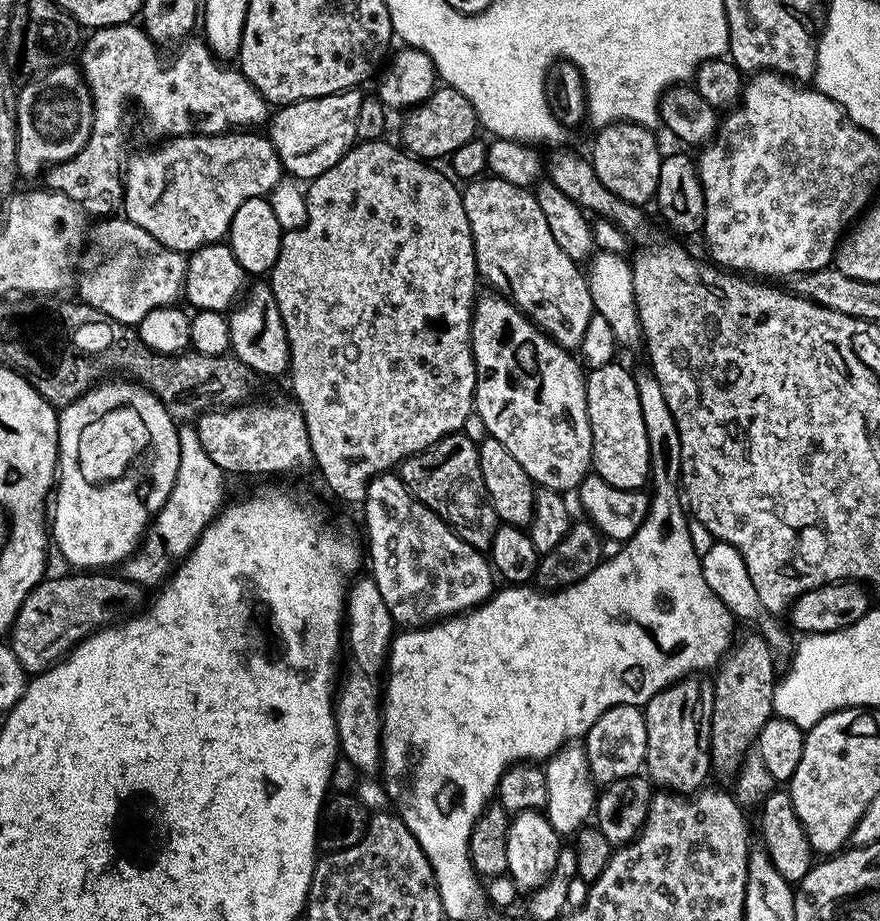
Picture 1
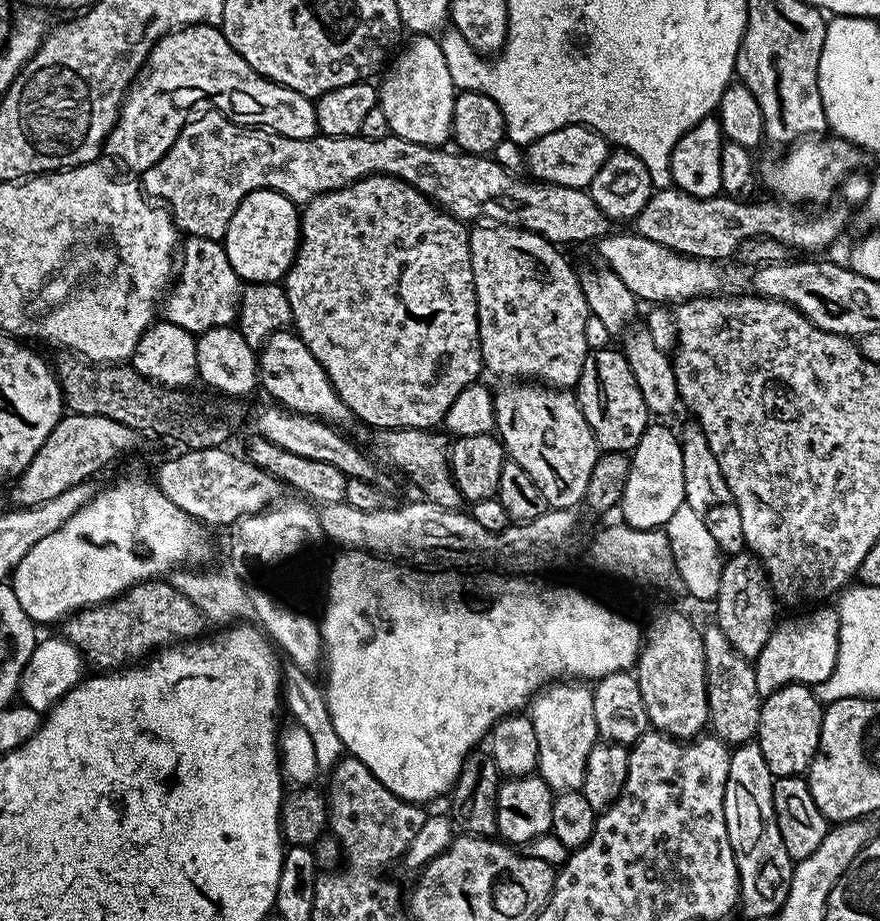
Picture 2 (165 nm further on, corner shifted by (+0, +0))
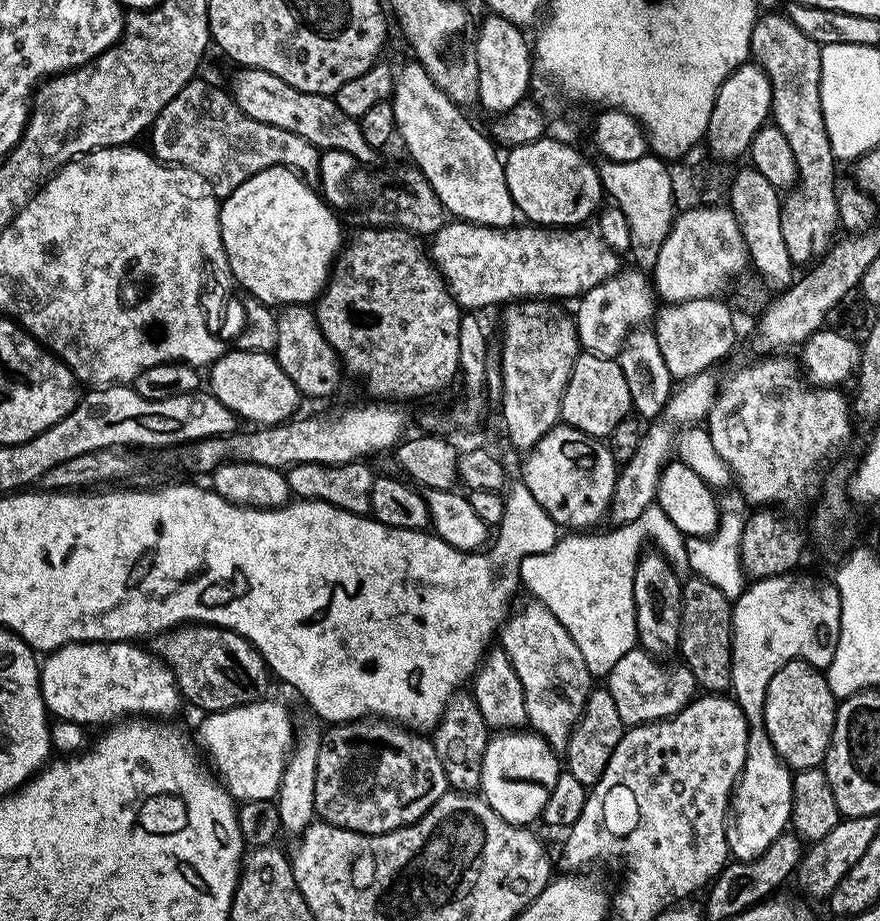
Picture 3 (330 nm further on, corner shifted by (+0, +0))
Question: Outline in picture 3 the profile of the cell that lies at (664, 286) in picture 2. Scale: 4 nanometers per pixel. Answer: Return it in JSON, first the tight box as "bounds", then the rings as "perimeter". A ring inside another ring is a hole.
{"bounds":[430,222,622,310],"perimeter":[[[445,222],[439,230],[431,237],[430,243],[430,259],[435,264],[436,269],[440,271],[440,275],[444,277],[445,284],[448,285],[448,292],[452,296],[452,299],[456,301],[457,306],[461,310],[476,310],[472,308],[488,308],[491,304],[504,304],[507,300],[528,300],[531,296],[540,296],[536,298],[552,298],[548,296],[573,296],[573,298],[579,298],[584,295],[585,292],[594,290],[594,286],[598,286],[602,282],[606,282],[611,276],[617,275],[621,271],[622,260],[621,253],[615,252],[610,246],[606,246],[606,242],[595,231],[587,232],[588,228],[584,226],[579,227],[535,227],[535,226],[523,226],[524,228],[518,228],[519,226],[511,226],[508,228],[488,228],[484,224],[472,224],[465,222]]]}

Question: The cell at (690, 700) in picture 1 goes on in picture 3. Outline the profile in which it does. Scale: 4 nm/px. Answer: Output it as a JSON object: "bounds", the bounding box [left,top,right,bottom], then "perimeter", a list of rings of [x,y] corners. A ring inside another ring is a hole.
{"bounds":[634,550,682,658],"perimeter":[[[648,550],[640,557],[634,572],[634,614],[636,615],[636,639],[639,647],[657,658],[677,655],[682,626],[681,577],[670,566],[661,552]]]}

